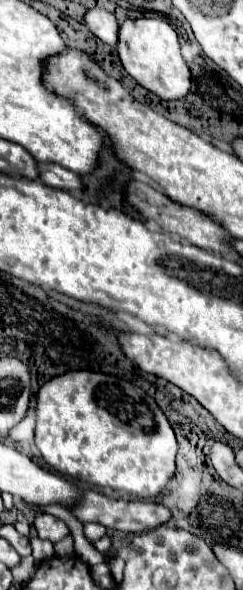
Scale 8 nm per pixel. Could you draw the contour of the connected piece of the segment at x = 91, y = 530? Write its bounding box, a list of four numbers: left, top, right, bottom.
[85,522,107,542]

